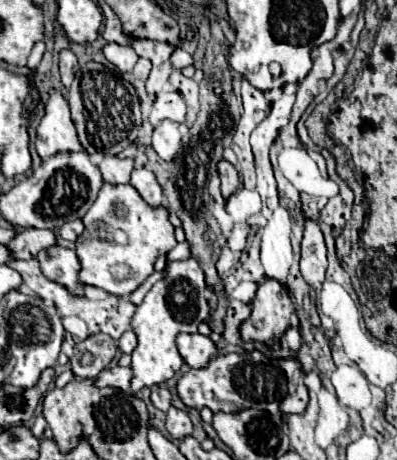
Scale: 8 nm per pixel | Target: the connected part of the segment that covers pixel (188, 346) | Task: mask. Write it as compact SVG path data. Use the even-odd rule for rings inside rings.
M181 334L181 336L177 336L177 348L179 348L183 360L191 368L207 366L207 362L217 354L217 348L211 342L211 338L201 336L201 334Z

